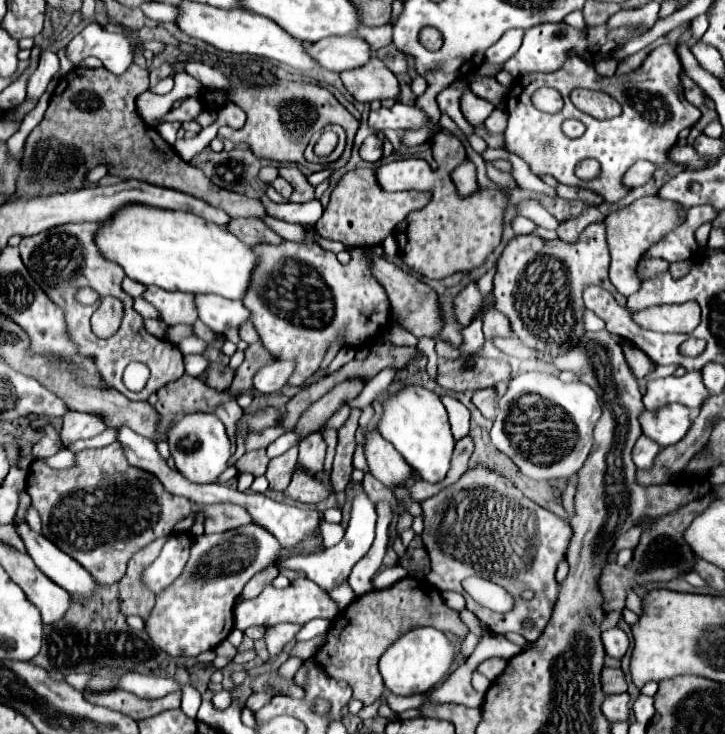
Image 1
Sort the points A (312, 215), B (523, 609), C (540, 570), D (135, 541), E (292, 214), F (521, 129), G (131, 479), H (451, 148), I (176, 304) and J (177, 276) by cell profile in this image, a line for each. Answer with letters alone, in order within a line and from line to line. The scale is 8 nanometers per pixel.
A E
B C
D G
F
H
I
J

